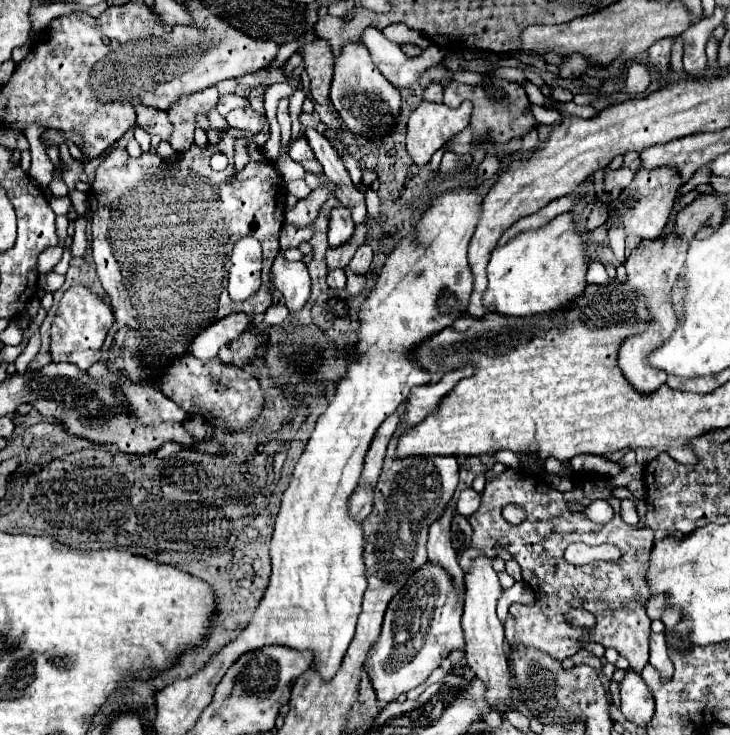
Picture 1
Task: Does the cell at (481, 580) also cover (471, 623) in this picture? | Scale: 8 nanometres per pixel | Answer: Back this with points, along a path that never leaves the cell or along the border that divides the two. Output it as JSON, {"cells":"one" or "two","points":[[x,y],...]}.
{"cells":"one","points":[[477,602]]}

